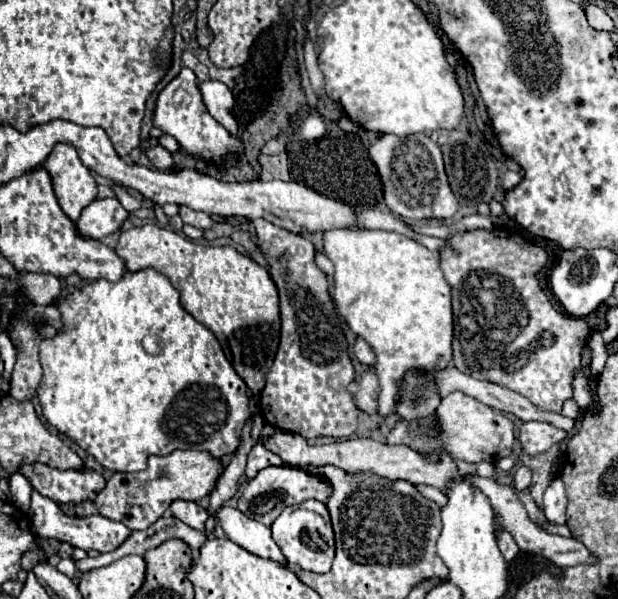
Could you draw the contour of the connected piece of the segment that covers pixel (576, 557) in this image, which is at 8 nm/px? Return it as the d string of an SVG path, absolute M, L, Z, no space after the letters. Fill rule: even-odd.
M480 476L470 478L470 482L472 482L474 486L478 486L478 488L490 498L490 502L492 502L492 506L494 506L494 512L496 512L496 524L504 526L504 528L514 536L514 540L516 540L516 544L520 546L520 550L532 552L532 554L540 554L540 556L552 560L556 566L562 566L562 568L566 568L566 566L576 566L576 564L594 564L594 562L596 562L596 556L594 556L584 544L580 544L578 540L554 536L554 534L548 534L548 532L540 530L540 528L528 518L528 514L526 514L526 510L524 510L524 504L520 502L518 492L516 492L512 486L504 486L504 484L498 484L498 482L494 482L494 480L480 478Z

